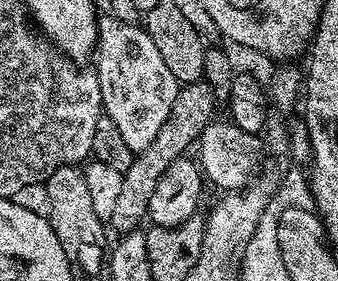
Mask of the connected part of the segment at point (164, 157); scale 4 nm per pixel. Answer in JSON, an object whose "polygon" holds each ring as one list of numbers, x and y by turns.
{"polygon":[[198,81,196,83,186,83,178,90,175,97,175,105,171,105,171,113,167,121,163,121,163,129,159,129,155,141,147,145,147,149,136,152,133,156,131,169,123,173,123,189,119,192,119,202,115,205,115,213,107,221,110,228,113,227,117,233,136,231,146,222,149,213,149,202,151,193,155,193,155,185,159,185,159,177,167,173,167,168,174,161,186,158,185,151,194,146,195,141,203,133,203,129,208,123,214,122,213,110,219,107,219,101,213,96,213,90,208,83]]}

